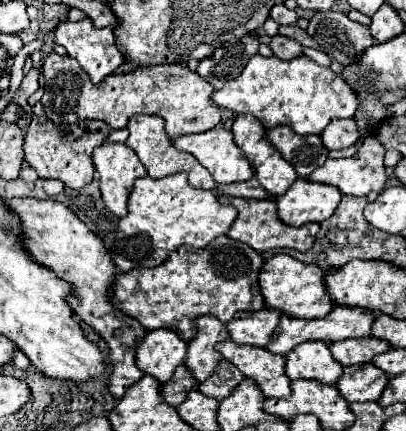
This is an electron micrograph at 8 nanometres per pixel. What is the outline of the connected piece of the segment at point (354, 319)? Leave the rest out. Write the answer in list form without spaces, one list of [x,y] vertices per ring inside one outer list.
[[[334,306],[328,316],[320,320],[302,320],[302,318],[290,318],[282,316],[278,322],[278,328],[274,330],[270,342],[266,344],[266,350],[272,354],[286,354],[290,352],[296,344],[302,344],[306,340],[324,340],[324,342],[336,342],[336,340],[346,340],[346,338],[366,338],[370,336],[370,324],[374,322],[374,314],[370,310],[362,308],[342,308]]]

